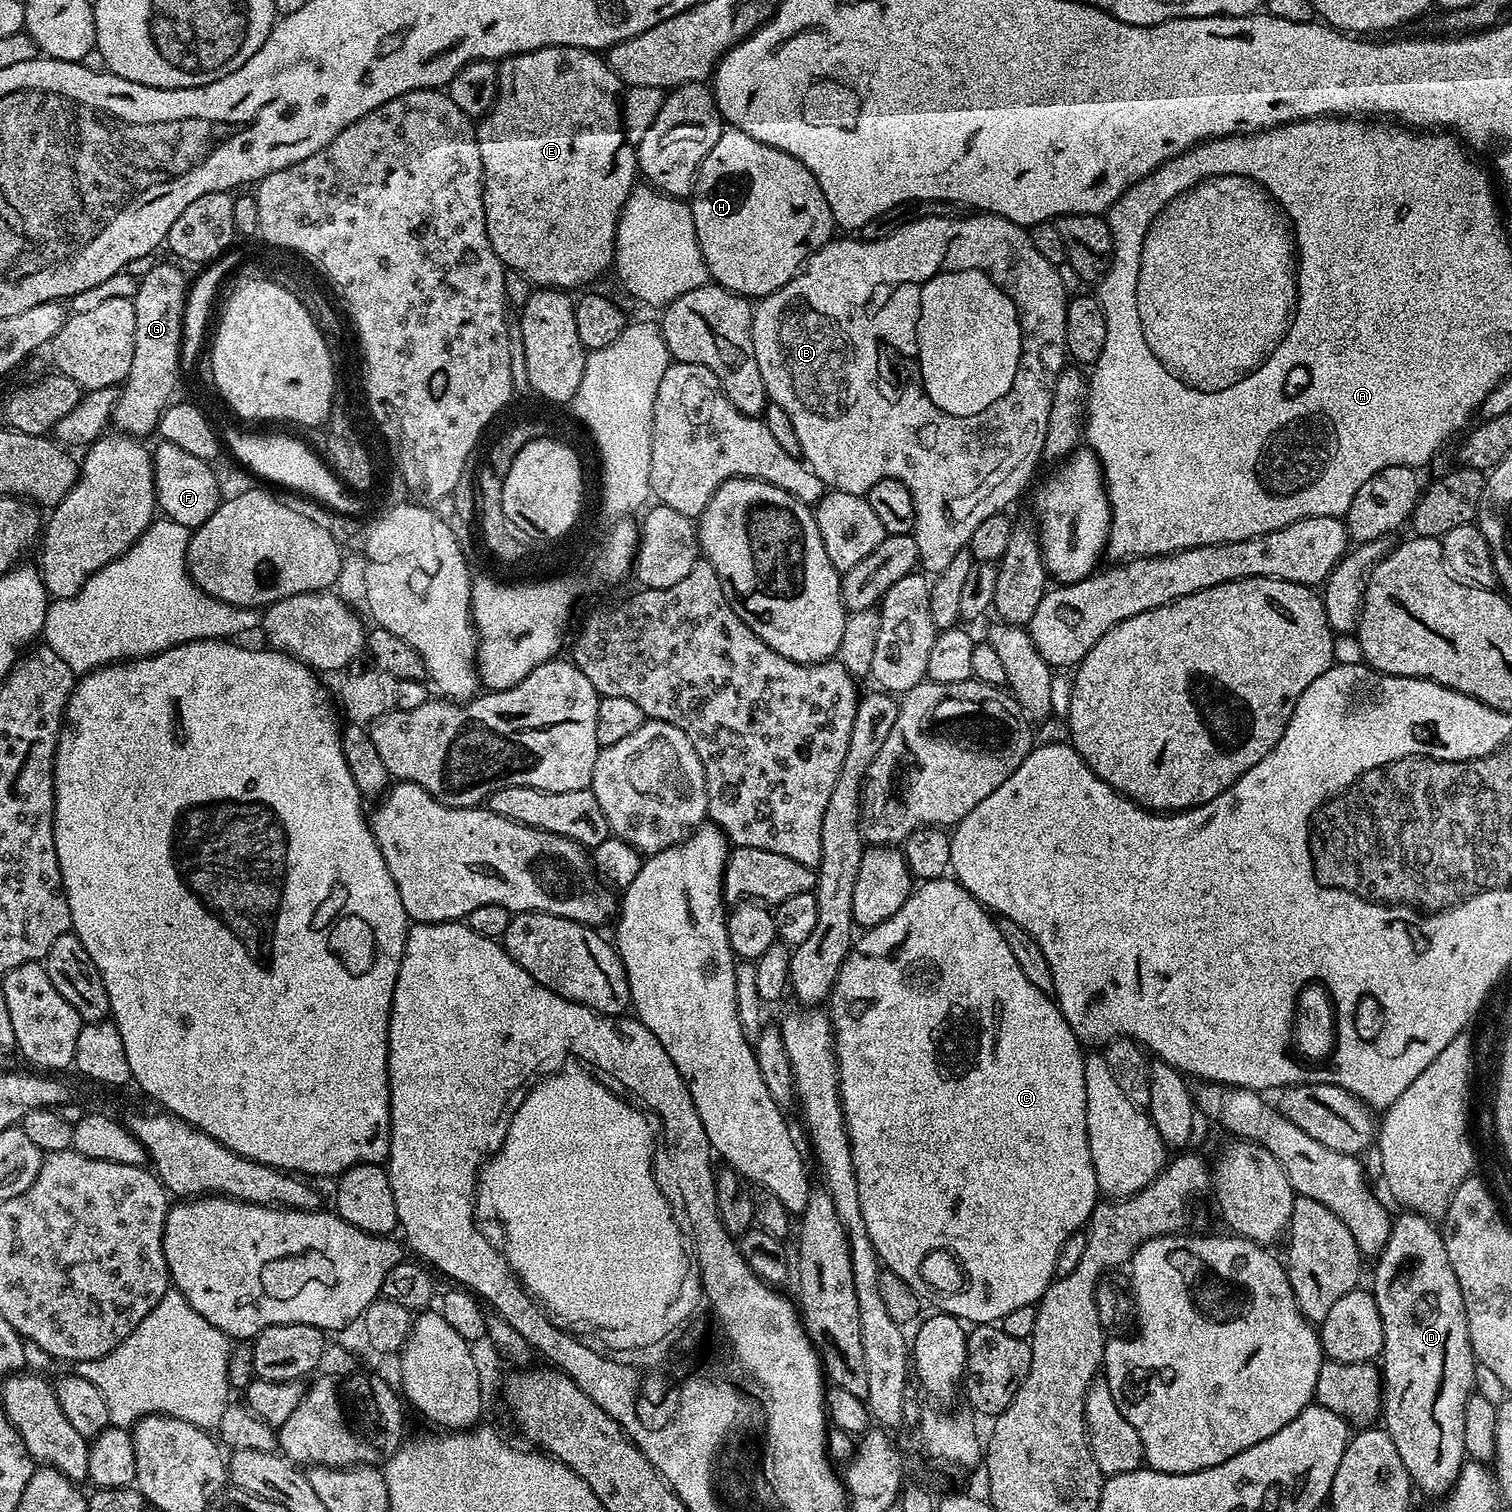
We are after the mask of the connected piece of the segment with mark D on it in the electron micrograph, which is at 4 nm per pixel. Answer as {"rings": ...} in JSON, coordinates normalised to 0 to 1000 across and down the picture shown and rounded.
{"rings":[[[932,800],[927,802],[921,806],[918,820],[911,829],[910,845],[906,850],[915,875],[914,942],[919,951],[922,951],[922,956],[925,956],[925,962],[927,962],[927,968],[935,982],[938,986],[940,984],[952,991],[963,982],[964,975],[970,968],[968,931],[974,920],[978,900],[974,896],[970,864],[967,861],[964,845],[962,845],[962,837],[959,837],[959,832],[956,832],[953,813],[950,813],[950,810],[940,802]]]}

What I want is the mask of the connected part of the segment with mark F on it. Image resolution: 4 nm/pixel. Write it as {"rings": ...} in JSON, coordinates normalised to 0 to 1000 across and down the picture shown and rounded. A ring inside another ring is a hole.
{"rings":[[[106,292],[100,301],[102,311],[101,321],[103,322],[105,338],[110,343],[118,345],[125,351],[134,348],[134,345],[136,345],[136,343],[142,340],[147,330],[146,320],[140,313],[141,308],[134,303],[128,303],[128,300],[120,298],[120,295],[115,295],[110,292]]]}

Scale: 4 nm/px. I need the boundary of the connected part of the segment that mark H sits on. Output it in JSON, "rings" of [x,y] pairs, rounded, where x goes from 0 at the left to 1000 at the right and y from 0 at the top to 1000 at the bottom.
{"rings":[[[483,83],[479,84],[475,94],[472,94],[472,99],[463,108],[456,134],[462,163],[469,183],[480,192],[493,197],[505,197],[520,189],[535,169],[546,163],[554,153],[546,128],[544,128],[538,115],[528,104],[507,97],[501,91],[496,91],[496,89]]]}

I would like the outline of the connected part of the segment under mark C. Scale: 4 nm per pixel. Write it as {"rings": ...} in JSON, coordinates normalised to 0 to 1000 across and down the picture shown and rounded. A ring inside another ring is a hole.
{"rings":[[[622,581],[620,582],[612,582],[604,589],[603,592],[597,597],[597,602],[594,604],[589,604],[586,610],[581,612],[573,614],[571,617],[571,620],[565,622],[565,626],[562,630],[561,633],[557,636],[554,642],[553,651],[550,653],[549,659],[549,674],[550,676],[550,684],[553,689],[553,704],[556,711],[556,725],[558,729],[558,741],[560,742],[561,752],[563,758],[563,768],[565,770],[565,776],[567,779],[567,791],[570,798],[570,807],[573,808],[573,816],[575,816],[575,821],[578,827],[582,830],[583,837],[587,841],[591,841],[599,851],[602,851],[606,854],[609,860],[617,862],[617,866],[626,868],[628,870],[632,871],[636,874],[641,876],[646,876],[659,876],[668,866],[673,866],[673,864],[681,864],[685,862],[690,857],[696,847],[699,846],[698,835],[700,829],[708,819],[708,816],[715,814],[719,810],[720,806],[722,805],[722,802],[726,796],[728,790],[728,785],[724,776],[724,769],[721,766],[721,755],[718,750],[718,713],[717,712],[717,700],[714,687],[710,684],[710,681],[705,676],[705,673],[701,670],[701,665],[694,657],[687,655],[687,652],[683,652],[676,644],[676,641],[673,639],[673,636],[671,634],[668,626],[665,626],[665,620],[661,616],[661,610],[653,606],[653,603],[647,598],[646,593],[644,591],[640,590],[632,581]]]}

